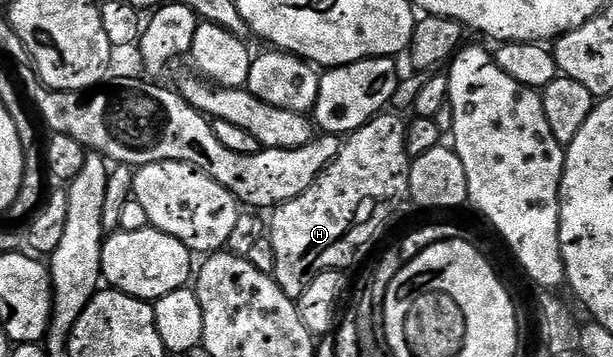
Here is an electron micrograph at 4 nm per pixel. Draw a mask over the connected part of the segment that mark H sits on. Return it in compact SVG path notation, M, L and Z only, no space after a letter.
M385 111L367 121L357 133L347 134L338 155L332 160L330 167L322 171L320 178L306 191L302 191L298 199L287 201L271 214L270 240L276 264L274 276L288 297L298 299L302 291L306 291L306 287L310 287L310 283L314 283L314 279L326 271L347 270L352 256L363 245L368 245L375 239L376 232L387 223L396 204L408 197L408 125L400 117L403 116L399 112Z

